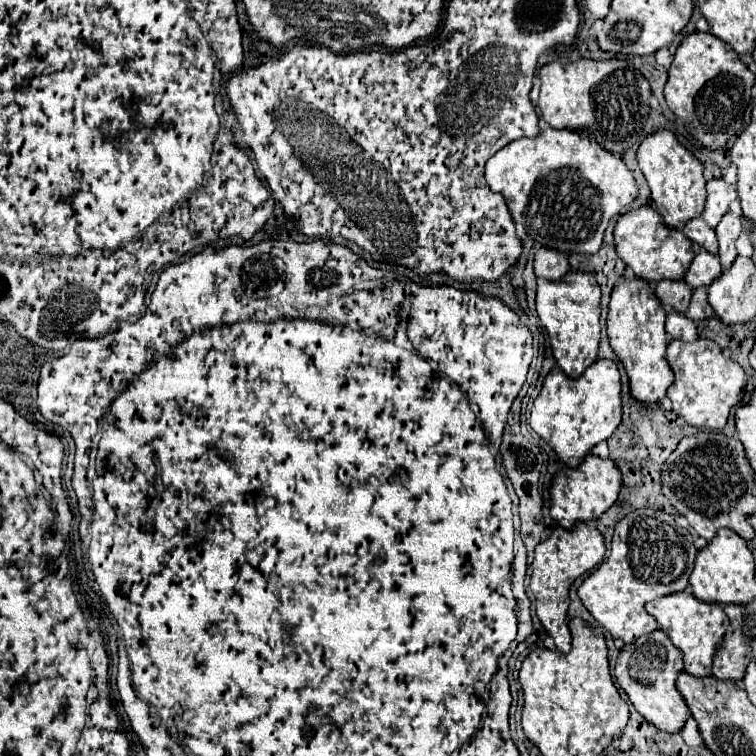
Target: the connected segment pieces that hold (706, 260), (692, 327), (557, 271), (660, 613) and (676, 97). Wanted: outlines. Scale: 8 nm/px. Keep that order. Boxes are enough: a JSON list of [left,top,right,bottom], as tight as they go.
[[685,247,721,289],[667,311,699,341],[535,247,569,281],[645,591,727,677],[665,33,755,149]]

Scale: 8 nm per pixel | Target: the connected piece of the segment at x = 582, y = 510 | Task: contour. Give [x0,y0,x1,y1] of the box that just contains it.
[551,453,621,529]

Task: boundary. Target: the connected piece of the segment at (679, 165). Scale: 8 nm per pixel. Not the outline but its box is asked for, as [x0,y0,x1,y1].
[637,129,705,227]

